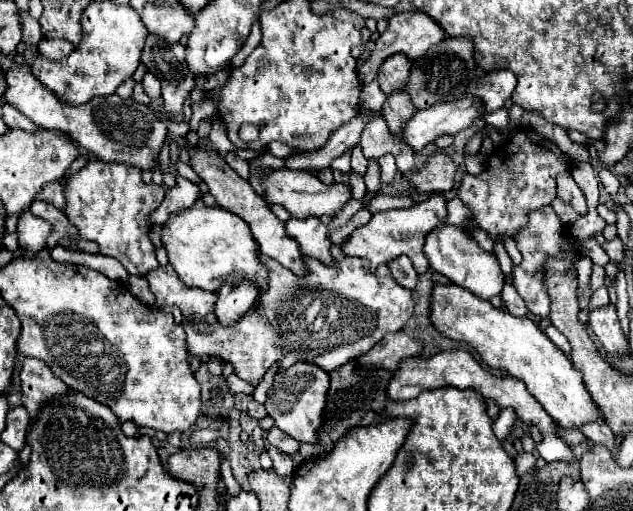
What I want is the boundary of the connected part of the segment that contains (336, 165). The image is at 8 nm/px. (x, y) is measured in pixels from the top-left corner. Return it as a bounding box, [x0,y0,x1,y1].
[330,148,351,173]

